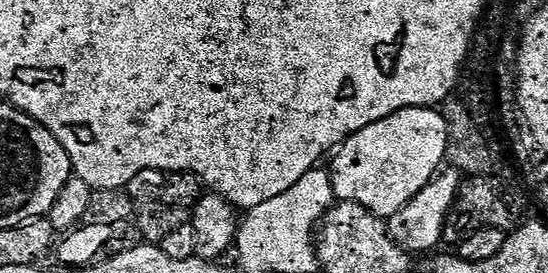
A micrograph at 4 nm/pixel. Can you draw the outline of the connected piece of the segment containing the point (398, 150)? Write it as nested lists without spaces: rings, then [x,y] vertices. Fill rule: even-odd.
[[[411,107],[399,111],[396,117],[383,119],[380,125],[372,130],[373,145],[353,145],[348,146],[349,153],[357,157],[361,164],[361,177],[367,184],[373,185],[373,189],[361,190],[361,185],[353,177],[333,177],[333,194],[338,202],[350,201],[356,205],[367,207],[376,217],[388,219],[394,217],[407,203],[427,187],[435,176],[435,169],[428,165],[432,159],[435,164],[444,166],[447,161],[444,152],[437,153],[437,145],[431,138],[425,137],[433,129],[433,120],[439,117],[438,110],[430,107],[420,109]],[[401,121],[401,125],[400,122]],[[405,129],[413,133],[413,137],[405,134]],[[437,153],[437,154],[436,154]]]

